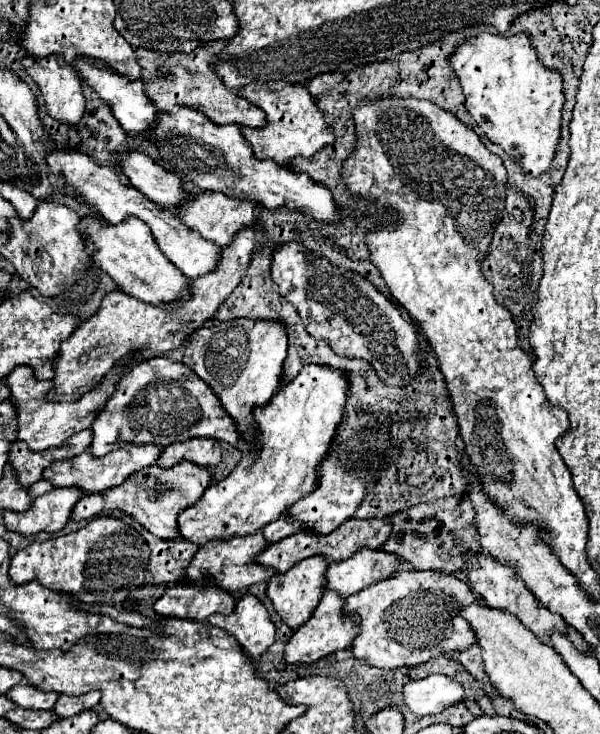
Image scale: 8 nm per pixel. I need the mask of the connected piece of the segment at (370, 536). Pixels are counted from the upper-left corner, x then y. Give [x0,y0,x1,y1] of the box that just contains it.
[259,519,391,573]

